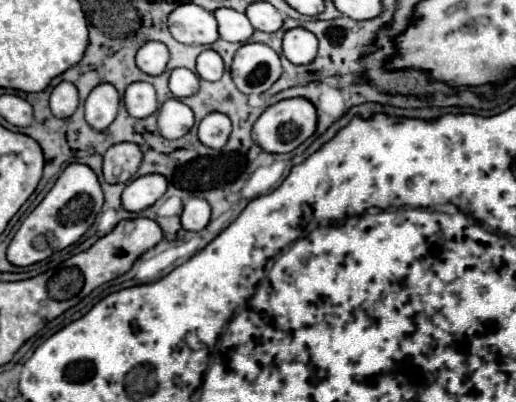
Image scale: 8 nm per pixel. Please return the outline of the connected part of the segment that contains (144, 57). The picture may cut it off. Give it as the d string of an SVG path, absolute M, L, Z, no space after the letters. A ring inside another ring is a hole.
M148 42L140 48L140 52L136 54L136 64L138 68L148 74L148 76L158 76L166 70L168 64L168 48L160 42Z

